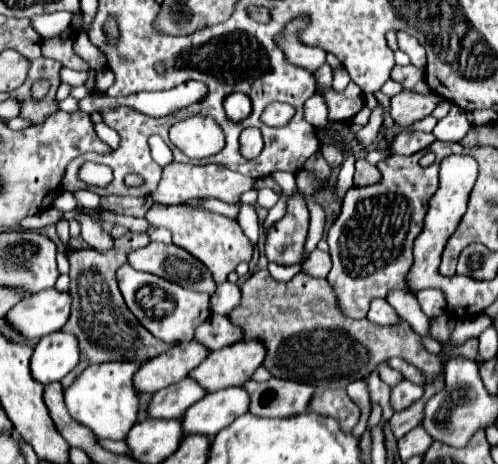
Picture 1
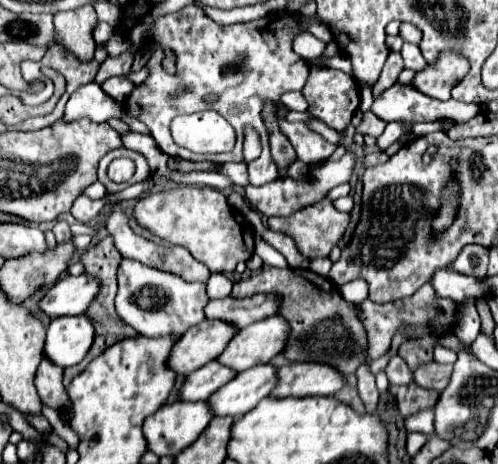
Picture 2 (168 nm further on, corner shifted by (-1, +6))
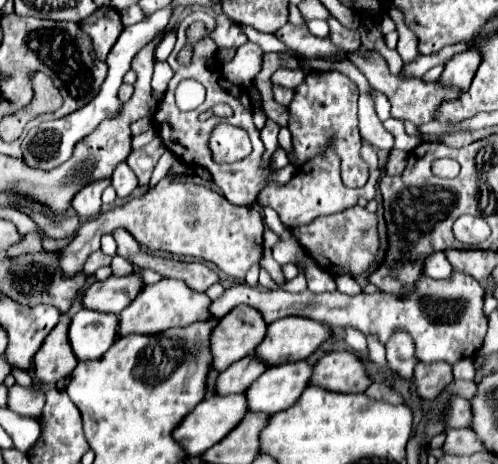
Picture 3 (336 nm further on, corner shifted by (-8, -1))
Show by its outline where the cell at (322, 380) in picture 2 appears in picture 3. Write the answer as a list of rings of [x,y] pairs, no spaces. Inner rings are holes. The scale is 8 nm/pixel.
[[[352,350],[330,352],[314,364],[310,386],[320,386],[336,394],[362,394],[372,378]]]

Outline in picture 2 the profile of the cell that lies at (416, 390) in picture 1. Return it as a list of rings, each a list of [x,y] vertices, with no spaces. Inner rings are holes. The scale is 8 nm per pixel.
[[[399,355],[391,357],[391,361],[387,365],[387,377],[389,377],[391,385],[409,385],[413,381],[413,375],[411,375],[407,363]]]

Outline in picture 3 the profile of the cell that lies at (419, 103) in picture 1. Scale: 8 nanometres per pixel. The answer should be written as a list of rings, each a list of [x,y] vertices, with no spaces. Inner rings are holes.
[[[476,50],[460,52],[444,64],[444,72],[438,78],[438,84],[444,88],[458,88],[464,94],[468,92],[478,66],[480,66],[480,54]]]

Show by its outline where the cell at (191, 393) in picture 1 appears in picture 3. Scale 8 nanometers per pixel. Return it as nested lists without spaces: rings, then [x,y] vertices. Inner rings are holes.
[[[246,356],[238,362],[234,362],[230,368],[220,372],[216,380],[216,394],[228,396],[228,394],[240,394],[246,392],[246,388],[266,370],[266,364],[256,360],[254,356]]]

